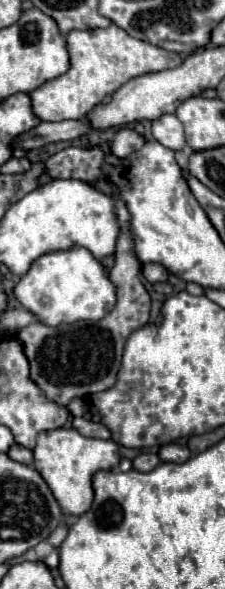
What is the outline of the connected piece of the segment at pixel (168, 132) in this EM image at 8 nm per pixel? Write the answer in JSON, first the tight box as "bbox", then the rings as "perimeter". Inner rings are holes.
{"bbox":[151,113,185,149],"perimeter":[[[171,113],[161,115],[151,123],[151,133],[153,137],[165,145],[167,149],[183,149],[185,147],[185,137],[183,137],[183,125],[179,125],[179,119]]]}

